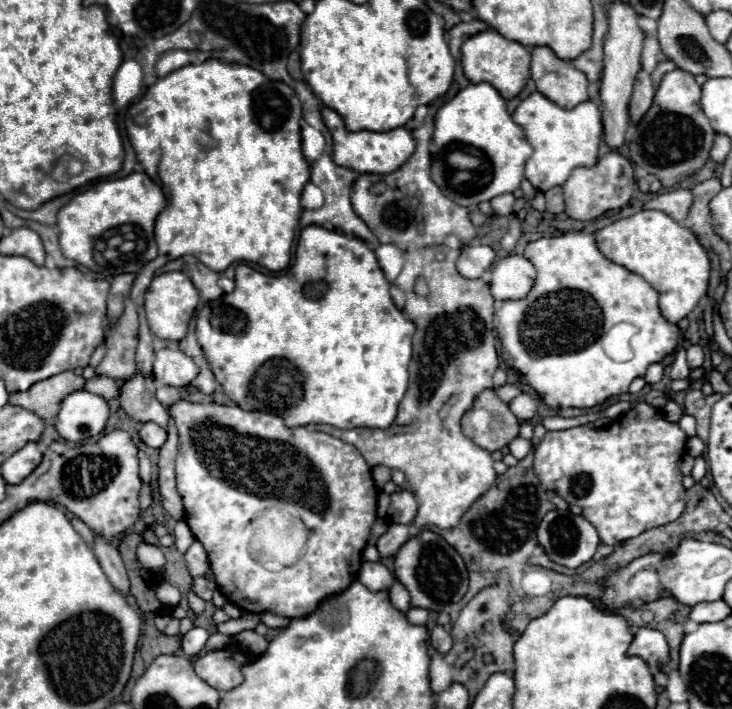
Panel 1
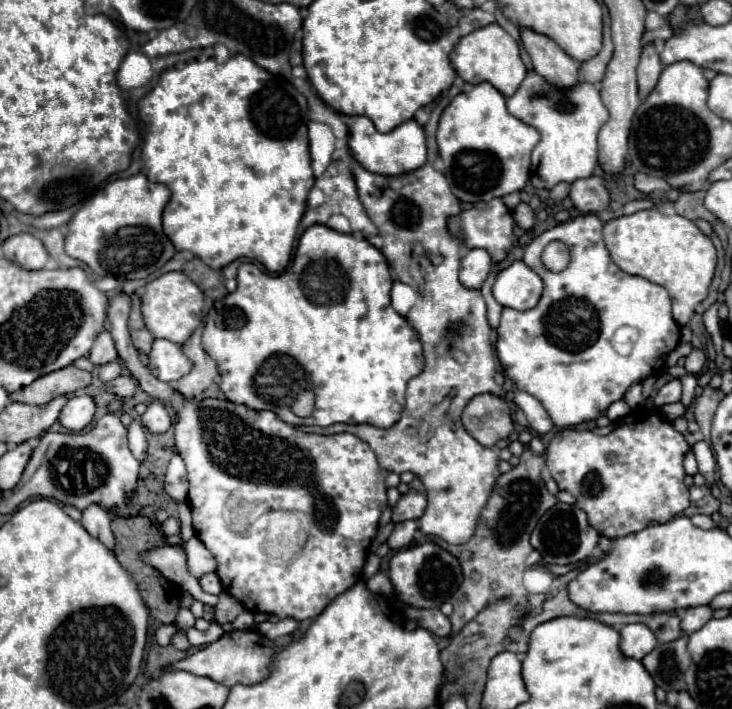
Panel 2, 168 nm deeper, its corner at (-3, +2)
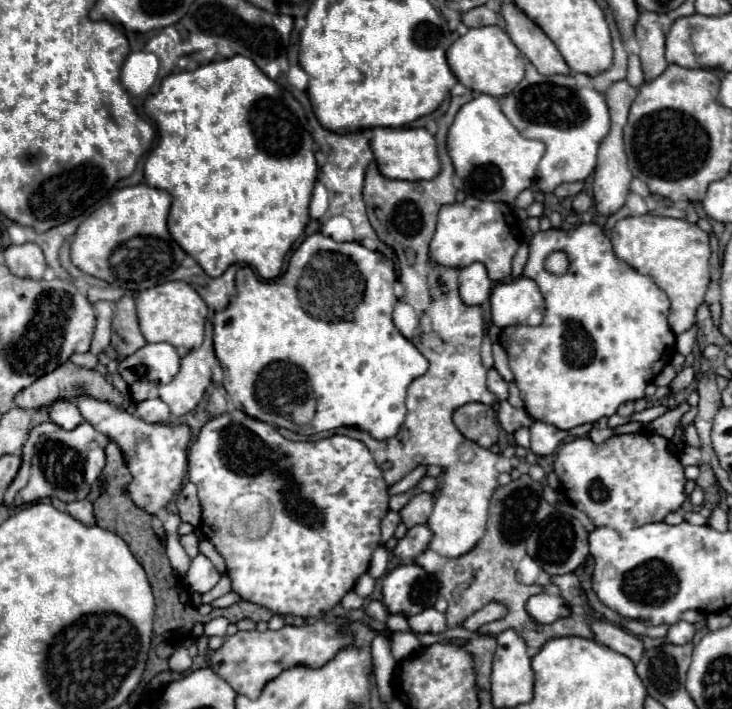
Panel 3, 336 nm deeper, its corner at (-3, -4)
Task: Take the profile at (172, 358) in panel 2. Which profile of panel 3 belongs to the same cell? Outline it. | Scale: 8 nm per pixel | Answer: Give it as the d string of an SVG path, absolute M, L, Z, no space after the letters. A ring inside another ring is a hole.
M166 342L146 344L146 348L140 348L138 352L122 358L118 370L128 384L146 380L164 386L176 378L180 370L180 356L176 348Z

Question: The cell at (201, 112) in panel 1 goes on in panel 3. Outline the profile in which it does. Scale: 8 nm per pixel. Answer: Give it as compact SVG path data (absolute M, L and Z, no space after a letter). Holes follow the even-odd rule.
M234 56L192 72L168 74L160 92L144 102L144 112L158 126L158 142L146 158L144 178L148 186L166 190L172 196L170 236L208 276L220 276L228 266L244 262L256 268L264 280L278 278L284 256L310 220L308 204L318 178L314 140L306 130L300 102L294 96L288 100L286 92L250 58Z

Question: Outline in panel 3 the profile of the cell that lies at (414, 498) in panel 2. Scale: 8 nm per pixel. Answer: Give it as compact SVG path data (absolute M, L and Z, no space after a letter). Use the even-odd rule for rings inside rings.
M420 492L416 494L410 504L406 508L400 510L400 516L402 516L402 522L406 524L406 528L412 528L416 524L426 524L430 512L432 512L432 506L434 506L434 498L426 492Z

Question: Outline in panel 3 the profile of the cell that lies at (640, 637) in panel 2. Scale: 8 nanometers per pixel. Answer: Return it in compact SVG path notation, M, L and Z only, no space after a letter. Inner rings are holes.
M596 620L592 624L592 630L596 634L596 640L604 646L608 646L610 650L628 656L632 662L638 662L644 654L644 644L642 640L638 640L636 636L632 636L626 628L616 626L612 622L604 622L604 620Z

